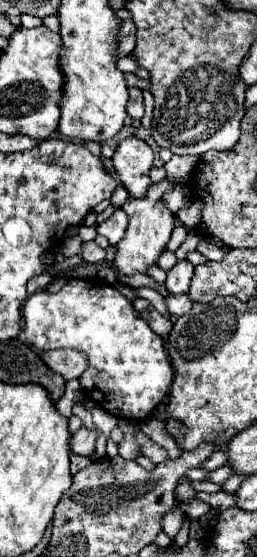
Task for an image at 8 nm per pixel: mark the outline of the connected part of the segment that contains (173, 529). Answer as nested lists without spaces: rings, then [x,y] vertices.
[[[173,508],[169,514],[163,516],[163,532],[169,534],[171,538],[175,538],[181,524],[183,524],[183,512],[179,508]]]

